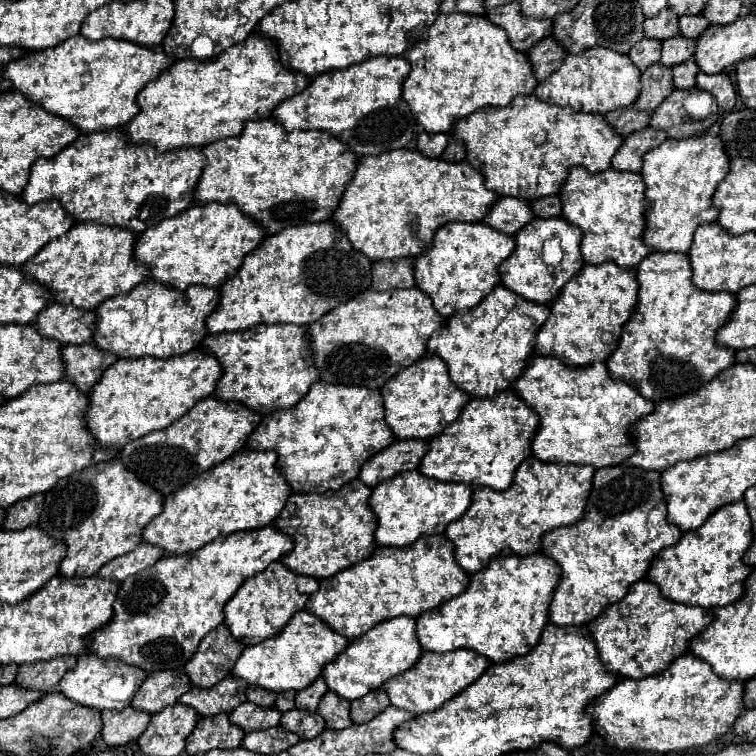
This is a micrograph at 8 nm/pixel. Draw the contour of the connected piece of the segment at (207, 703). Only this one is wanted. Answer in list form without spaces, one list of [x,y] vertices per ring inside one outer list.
[[[223,678],[213,688],[193,688],[179,698],[179,704],[195,708],[201,716],[215,716],[221,712],[231,712],[239,704],[243,704],[247,684],[235,678]]]

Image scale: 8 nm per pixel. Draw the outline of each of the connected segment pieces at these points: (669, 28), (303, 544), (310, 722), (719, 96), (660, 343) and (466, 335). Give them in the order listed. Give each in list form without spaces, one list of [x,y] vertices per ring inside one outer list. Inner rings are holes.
[[[669,8],[661,10],[657,16],[647,18],[643,22],[643,32],[645,38],[657,38],[657,40],[665,40],[665,38],[673,38],[677,36],[677,14]]]
[[[351,480],[341,490],[329,490],[325,494],[291,494],[285,508],[273,520],[273,526],[293,538],[295,548],[287,552],[281,562],[303,576],[329,578],[355,562],[365,560],[377,544],[373,544],[373,528],[377,528],[377,518],[369,508],[369,492],[361,480]],[[289,516],[299,518],[299,526],[289,526]]]
[[[289,710],[289,712],[283,712],[279,726],[283,730],[297,734],[301,740],[309,740],[309,738],[315,738],[325,728],[325,720],[315,712]]]
[[[699,72],[697,74],[697,88],[713,94],[717,100],[717,106],[721,110],[731,110],[735,106],[735,88],[733,88],[733,82],[729,80],[727,74],[709,76],[709,74]]]
[[[651,252],[645,256],[637,266],[637,306],[623,326],[621,340],[617,350],[607,358],[609,376],[613,380],[631,382],[643,398],[649,400],[663,400],[685,394],[689,390],[697,390],[701,384],[707,384],[717,376],[717,372],[725,370],[729,364],[735,362],[735,350],[713,346],[713,336],[717,328],[725,324],[725,316],[729,316],[729,308],[733,308],[733,294],[729,292],[705,292],[691,284],[691,264],[687,254],[667,254],[667,252]]]
[[[495,286],[481,304],[447,318],[441,332],[429,338],[427,352],[447,364],[453,384],[463,392],[473,398],[495,396],[509,388],[525,368],[527,358],[533,354],[533,334],[547,316],[549,306],[529,302],[503,286]]]

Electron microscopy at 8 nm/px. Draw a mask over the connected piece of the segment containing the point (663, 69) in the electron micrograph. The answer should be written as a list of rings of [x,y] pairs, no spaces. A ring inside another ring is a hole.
[[[653,64],[641,74],[641,94],[633,108],[653,112],[669,94],[673,92],[671,68],[663,64]]]

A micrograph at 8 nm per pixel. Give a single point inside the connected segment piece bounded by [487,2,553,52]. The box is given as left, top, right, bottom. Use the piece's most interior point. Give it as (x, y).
(523, 33)

